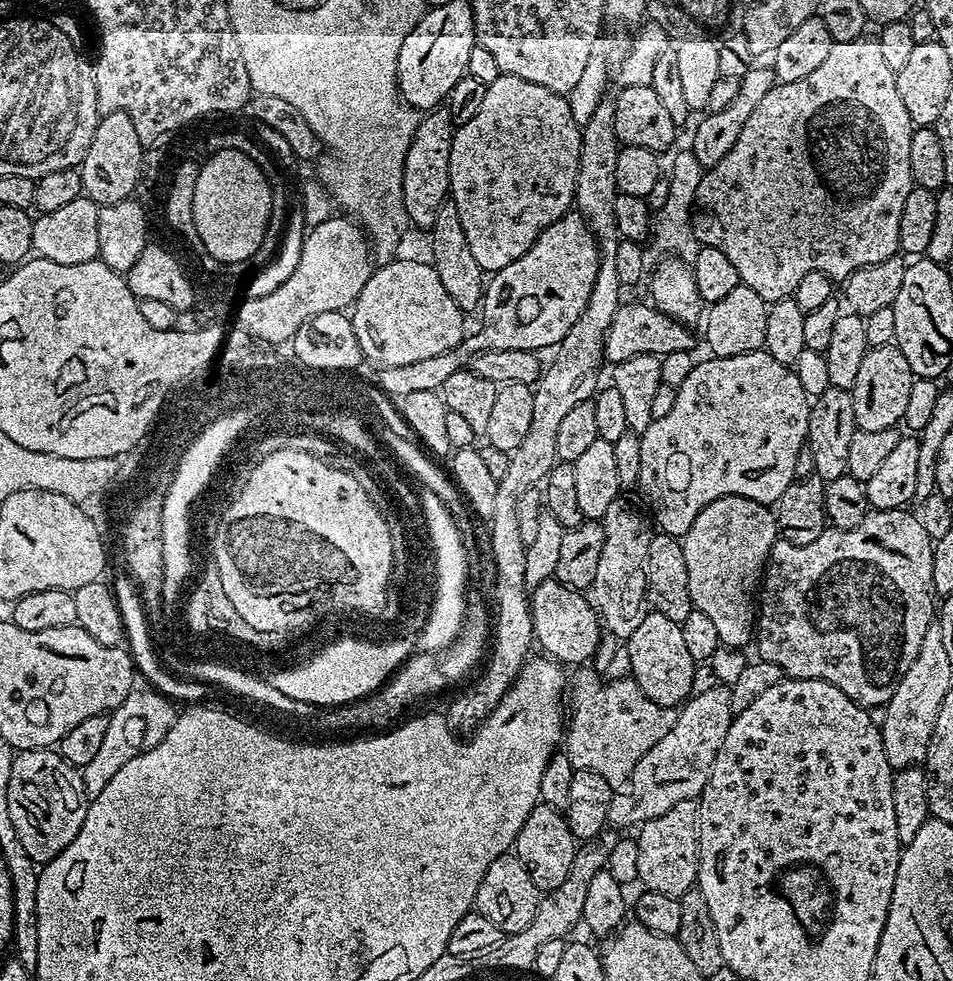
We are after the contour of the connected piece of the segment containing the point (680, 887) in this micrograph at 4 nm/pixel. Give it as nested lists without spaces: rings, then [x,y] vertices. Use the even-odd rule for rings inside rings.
[[[696,800],[678,802],[678,806],[670,806],[666,814],[658,814],[658,818],[648,820],[639,825],[640,836],[635,837],[638,846],[638,874],[636,880],[644,883],[643,887],[649,892],[658,894],[670,894],[679,898],[686,894],[686,890],[694,887],[696,882],[696,871],[698,870],[698,846],[696,838],[698,835],[698,804]]]

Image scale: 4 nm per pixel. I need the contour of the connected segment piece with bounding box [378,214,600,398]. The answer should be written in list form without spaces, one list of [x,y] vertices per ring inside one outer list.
[[[569,214],[558,218],[546,230],[542,230],[540,237],[510,266],[495,273],[487,281],[484,298],[482,301],[482,313],[484,312],[484,325],[480,332],[465,335],[460,345],[449,352],[438,354],[434,358],[422,358],[422,362],[410,362],[410,366],[394,366],[393,368],[381,367],[378,387],[387,393],[389,397],[399,398],[411,394],[417,390],[430,390],[439,392],[442,382],[450,378],[450,374],[461,371],[471,361],[475,352],[486,350],[526,350],[539,353],[540,348],[555,349],[562,338],[578,322],[578,314],[586,310],[586,302],[590,298],[590,290],[594,290],[594,278],[598,278],[598,262],[600,261],[600,246],[595,234],[589,230],[588,222],[579,214]]]

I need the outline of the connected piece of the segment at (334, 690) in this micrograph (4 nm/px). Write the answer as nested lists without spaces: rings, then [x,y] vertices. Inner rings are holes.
[[[362,636],[337,637],[326,652],[306,664],[302,670],[281,673],[275,684],[297,700],[317,708],[337,707],[350,701],[364,699],[376,691],[408,659],[408,640],[396,644],[373,645]]]

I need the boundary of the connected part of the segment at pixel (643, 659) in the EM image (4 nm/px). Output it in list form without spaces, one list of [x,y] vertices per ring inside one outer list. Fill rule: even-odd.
[[[649,611],[639,623],[638,628],[634,630],[626,641],[628,647],[628,664],[632,667],[630,676],[635,680],[642,693],[650,701],[656,702],[658,706],[676,708],[683,705],[689,696],[693,695],[692,687],[694,686],[695,668],[698,661],[690,658],[690,653],[686,647],[686,641],[682,639],[682,630],[678,624],[670,622],[670,618],[666,618],[666,614],[658,614]]]

